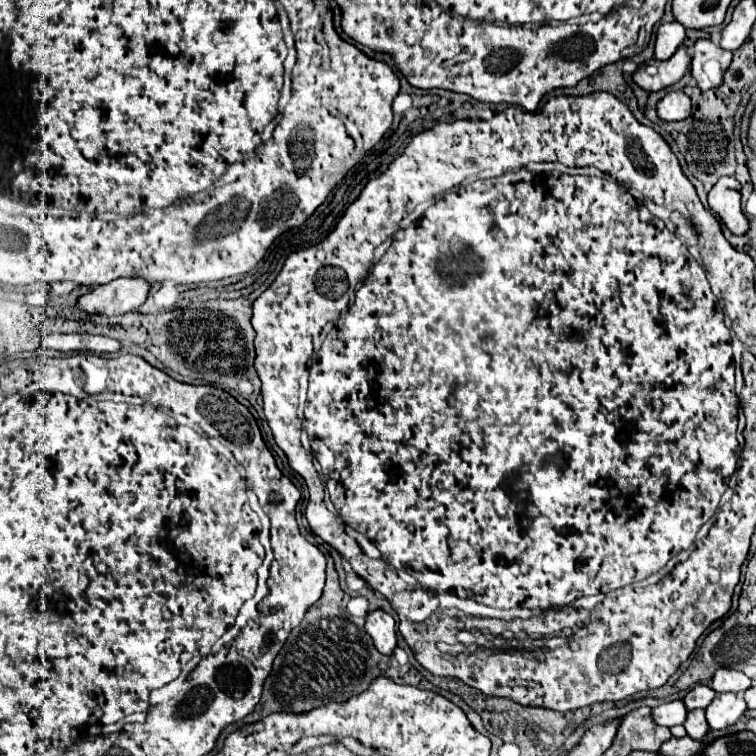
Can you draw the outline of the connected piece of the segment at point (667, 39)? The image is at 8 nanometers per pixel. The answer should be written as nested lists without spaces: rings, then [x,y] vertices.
[[[678,21],[672,23],[662,23],[656,31],[656,45],[654,45],[654,57],[664,61],[668,57],[672,57],[676,53],[676,49],[682,45],[686,37],[686,29],[684,25],[680,25]]]

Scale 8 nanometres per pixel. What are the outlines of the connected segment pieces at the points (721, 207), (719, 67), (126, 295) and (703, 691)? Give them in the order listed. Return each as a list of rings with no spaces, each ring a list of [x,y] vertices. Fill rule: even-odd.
[[[720,177],[716,181],[708,193],[708,205],[734,235],[748,231],[748,219],[740,207],[740,183],[734,177]]]
[[[698,39],[694,43],[692,55],[692,77],[698,81],[700,89],[714,89],[722,83],[722,75],[732,61],[732,53],[724,51],[710,39]]]
[[[114,279],[108,285],[100,285],[92,289],[92,293],[86,293],[78,297],[76,307],[86,313],[98,313],[98,315],[122,315],[128,311],[136,311],[148,297],[150,285],[144,279]]]
[[[696,685],[694,689],[688,691],[688,695],[684,697],[684,703],[686,703],[688,709],[706,709],[712,703],[714,695],[716,693],[712,691],[712,687],[708,687],[708,685]]]

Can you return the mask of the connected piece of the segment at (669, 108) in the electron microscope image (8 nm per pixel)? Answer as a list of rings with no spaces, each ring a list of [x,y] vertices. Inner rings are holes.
[[[670,91],[658,101],[656,111],[664,121],[686,119],[690,115],[690,97],[684,91]]]

